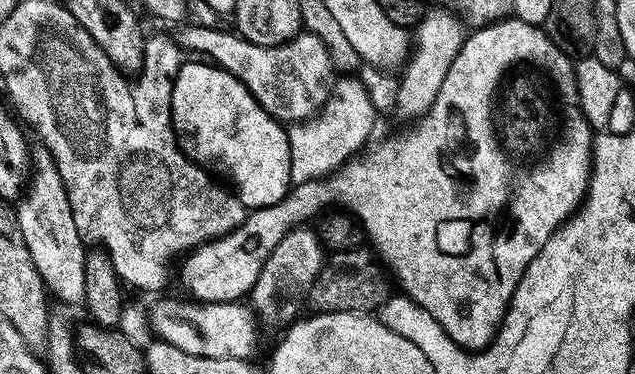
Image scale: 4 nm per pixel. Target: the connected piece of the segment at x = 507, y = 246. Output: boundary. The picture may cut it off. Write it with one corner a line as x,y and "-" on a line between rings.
514,16
503,18
501,21
488,26
472,29
464,37
456,58
449,65
444,83
441,84
432,106
428,108
426,114
414,123
414,126
415,131
408,138
401,139
396,144
395,150
368,149
362,156
351,158
346,164
340,166
338,170
334,170
332,174
328,174
322,180
314,178
308,182
292,185
291,189
287,191
287,195
277,204
250,211
244,217
241,225
236,226
234,230
229,231
223,237
214,238
194,247
182,259
182,261
184,260
183,267
179,270
179,278
183,281
184,288
191,290
190,297
200,302
238,302
244,296
250,295
253,284
257,284
257,276
261,272
265,260
269,260
269,252
273,252
273,248
277,248
277,244
281,244
283,237
294,227
318,219
321,214
319,206
324,205
323,207
326,207
330,204
332,207
342,208
348,214
355,215
355,221
359,223
366,241
368,238
372,242
370,245
373,247
374,253
378,255
384,267
393,275
397,286
397,281
399,281
398,289
407,297
413,299
417,305
423,306
425,312
429,312
429,316
433,316
433,320
437,320
441,324
444,332
460,348
472,352
486,350
487,345
495,338
499,325
503,323
503,318
507,314
507,307
521,276
525,272
525,268
529,268
533,256
537,256
537,252
541,252
545,240
549,240
549,236
553,236
553,232
562,222
570,219
587,196
587,181
591,179
593,131
579,106
575,62
564,50
557,48
557,44
553,44
553,40
547,35
543,26
525,24
520,18

